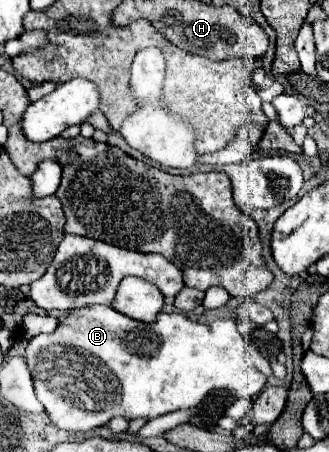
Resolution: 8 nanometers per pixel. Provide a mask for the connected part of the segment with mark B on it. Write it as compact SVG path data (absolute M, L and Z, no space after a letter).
M84 306L84 308L74 308L70 310L64 318L58 320L58 326L52 334L38 334L30 340L28 348L26 348L26 364L28 370L32 374L34 380L34 388L36 388L36 396L38 400L44 404L48 418L58 426L64 428L68 432L86 432L98 426L108 424L114 416L124 416L128 420L134 418L156 418L162 416L166 412L174 412L180 408L192 408L198 406L202 402L202 398L210 392L210 390L228 390L228 392L250 392L250 398L254 398L256 394L260 394L266 386L266 376L262 372L258 372L254 368L254 364L248 360L246 356L246 338L238 332L238 324L232 318L224 318L224 320L216 320L212 324L200 324L194 322L182 314L158 314L158 320L154 324L144 324L138 320L132 320L128 316L122 316L120 312L116 312L112 306Z

